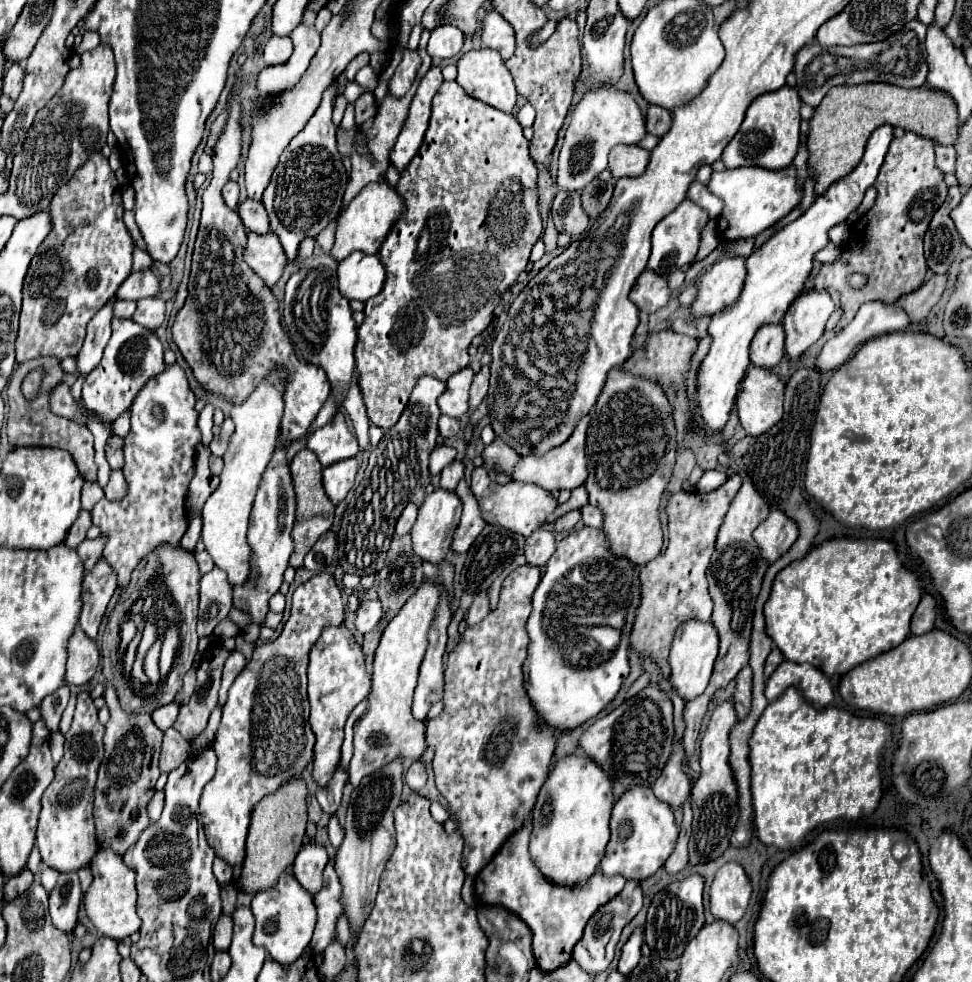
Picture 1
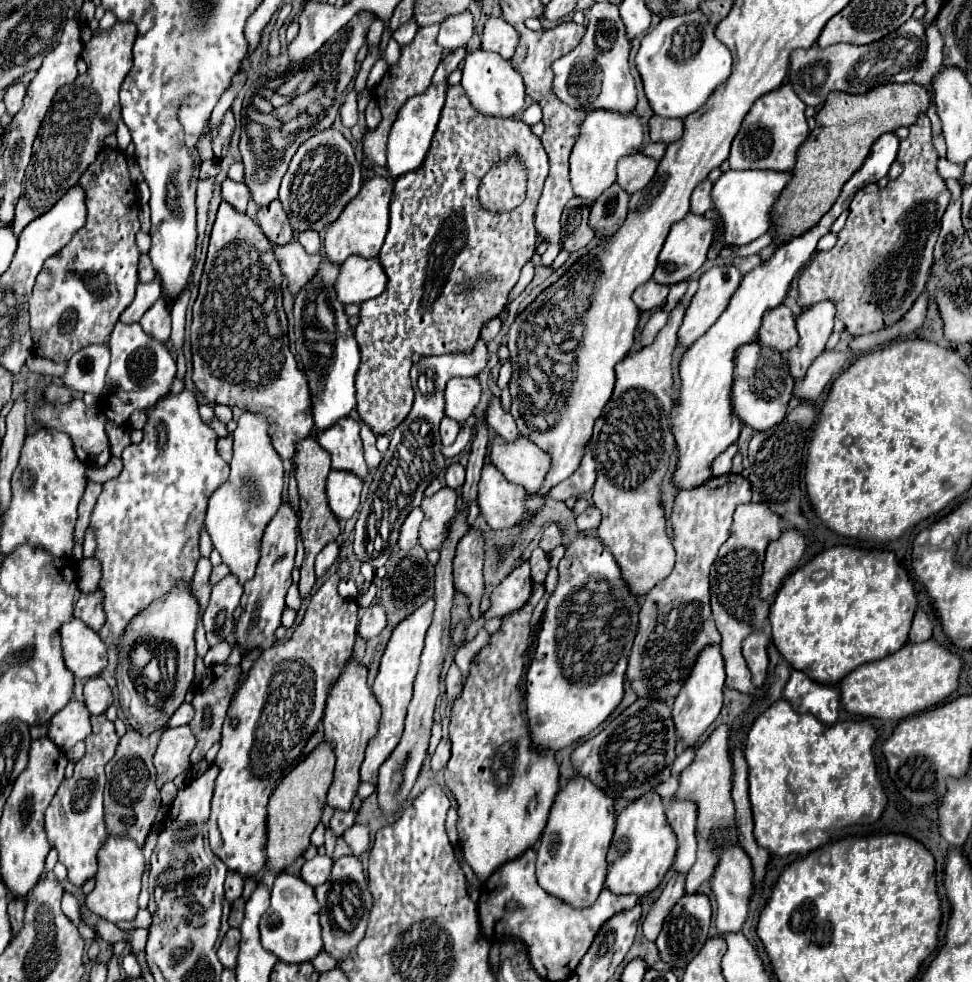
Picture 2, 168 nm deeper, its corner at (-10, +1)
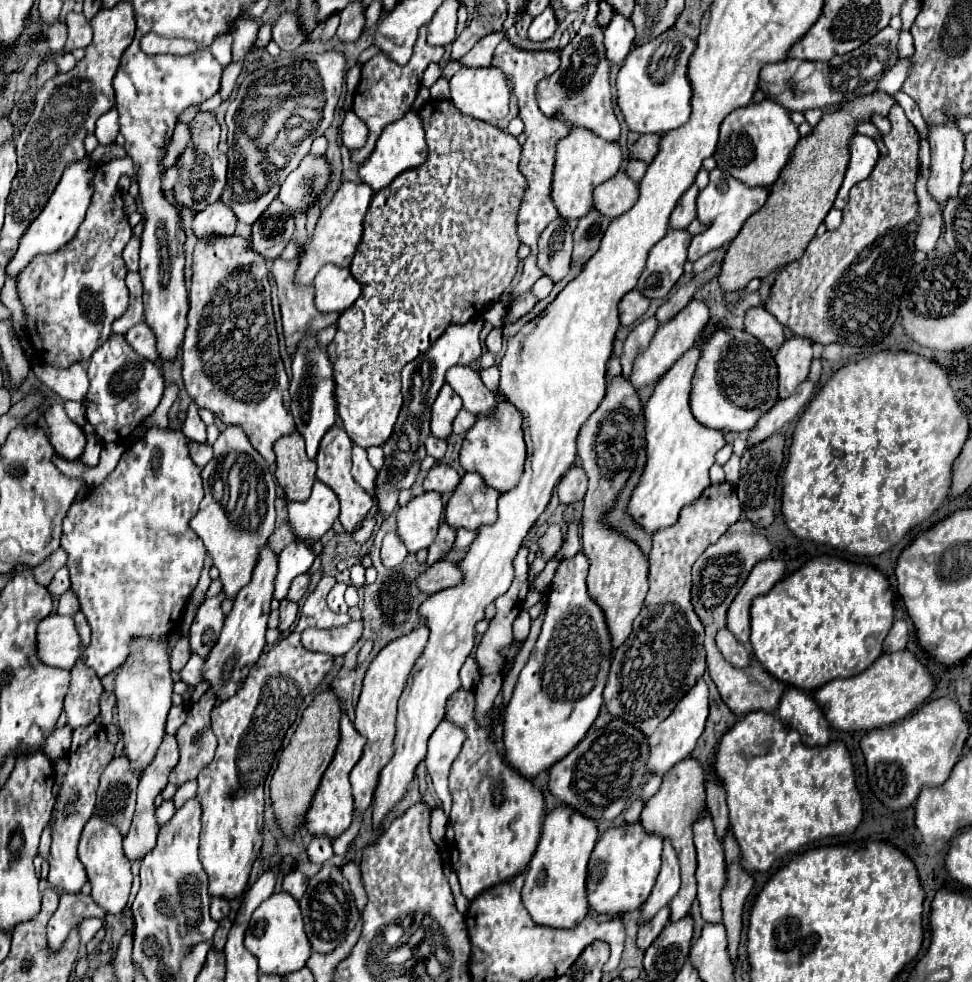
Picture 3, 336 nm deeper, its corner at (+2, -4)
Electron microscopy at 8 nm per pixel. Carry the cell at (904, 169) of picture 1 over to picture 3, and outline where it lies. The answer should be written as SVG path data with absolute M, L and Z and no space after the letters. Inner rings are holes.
M898 103L892 105L888 119L892 123L892 129L882 137L886 157L880 157L868 179L852 187L850 201L844 207L842 225L838 229L826 231L820 237L814 237L798 261L790 263L788 267L782 267L774 279L770 297L764 303L764 307L794 335L812 339L814 343L872 347L878 345L890 333L894 321L898 319L900 295L914 265L914 237L920 221L918 199L914 193L918 177L920 135L916 133L916 127L908 121Z

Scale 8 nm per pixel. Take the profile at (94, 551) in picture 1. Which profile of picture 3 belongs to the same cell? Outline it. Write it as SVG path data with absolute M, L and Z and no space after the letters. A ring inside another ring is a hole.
M66 591L64 595L60 595L60 603L56 611L60 615L74 615L78 611L78 599L72 597L72 591Z

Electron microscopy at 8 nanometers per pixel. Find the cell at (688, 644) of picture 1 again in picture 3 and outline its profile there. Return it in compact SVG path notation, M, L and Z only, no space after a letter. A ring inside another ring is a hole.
M700 679L694 689L688 691L688 695L676 705L676 709L672 711L672 715L668 719L664 719L658 729L654 731L654 735L648 739L648 773L652 775L664 775L668 773L678 761L684 761L688 755L692 755L698 737L704 731L704 723L708 717L708 687L704 683L704 679Z

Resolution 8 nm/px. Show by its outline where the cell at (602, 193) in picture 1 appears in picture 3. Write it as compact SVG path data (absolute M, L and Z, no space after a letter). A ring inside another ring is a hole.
M592 209L586 217L582 217L574 229L574 251L572 265L582 267L600 247L600 239L608 229L610 219L602 217L596 209Z

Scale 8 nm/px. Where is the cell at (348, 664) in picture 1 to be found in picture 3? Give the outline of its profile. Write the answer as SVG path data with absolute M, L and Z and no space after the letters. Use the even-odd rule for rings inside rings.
M344 713L342 715L342 721L340 721L340 743L338 743L338 749L336 749L336 755L330 763L330 767L326 769L322 781L320 781L320 787L318 791L314 793L314 799L310 803L310 809L306 811L304 815L304 825L306 825L306 831L312 835L312 837L328 837L328 839L336 839L340 837L352 823L352 813L354 813L354 799L352 799L352 787L350 787L350 771L354 769L356 761L362 757L362 749L364 749L366 741L364 737L352 727L348 715Z

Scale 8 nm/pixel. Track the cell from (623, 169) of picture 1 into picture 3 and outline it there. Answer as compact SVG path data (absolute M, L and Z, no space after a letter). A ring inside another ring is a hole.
M624 171L594 189L594 209L610 219L618 219L624 211L630 211L636 199L638 183L634 183Z

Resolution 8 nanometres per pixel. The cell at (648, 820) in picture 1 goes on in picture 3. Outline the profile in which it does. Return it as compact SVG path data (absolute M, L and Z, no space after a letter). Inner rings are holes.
M624 825L608 829L596 843L586 877L586 899L594 913L622 915L642 907L648 899L662 863L662 839L648 835L642 825Z

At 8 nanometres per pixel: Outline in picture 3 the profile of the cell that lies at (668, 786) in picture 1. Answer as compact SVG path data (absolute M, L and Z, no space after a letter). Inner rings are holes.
M664 839L662 869L660 869L658 881L656 881L650 897L642 905L642 911L640 911L640 917L638 917L638 925L648 923L662 907L670 905L670 901L672 901L672 897L676 897L678 889L680 889L678 857L676 857L676 851L672 849L672 843L668 839Z

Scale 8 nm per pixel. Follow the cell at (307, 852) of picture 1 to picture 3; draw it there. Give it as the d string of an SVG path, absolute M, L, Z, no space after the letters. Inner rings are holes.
M292 871L292 873L288 873L288 875L284 877L284 883L282 883L284 891L286 891L286 893L290 893L296 901L304 895L306 885L308 885L308 879L306 879L300 871Z

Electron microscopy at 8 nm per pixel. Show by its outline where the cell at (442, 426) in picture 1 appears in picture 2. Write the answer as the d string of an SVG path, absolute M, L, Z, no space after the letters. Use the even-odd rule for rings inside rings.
M444 418L442 420L442 424L440 424L440 436L442 436L442 444L444 446L452 444L452 440L456 440L458 432L460 432L460 424L456 420L452 420L452 418Z

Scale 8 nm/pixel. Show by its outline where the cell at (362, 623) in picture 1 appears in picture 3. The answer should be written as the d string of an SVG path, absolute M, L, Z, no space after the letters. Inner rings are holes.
M348 621L348 625L336 629L306 629L302 633L302 645L312 651L324 651L328 655L344 655L362 635L362 621Z

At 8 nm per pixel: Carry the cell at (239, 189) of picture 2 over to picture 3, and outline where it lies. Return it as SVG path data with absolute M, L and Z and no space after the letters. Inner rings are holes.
M222 201L208 205L192 221L192 231L196 239L204 243L210 243L214 237L234 235L234 229L236 229L236 217Z

